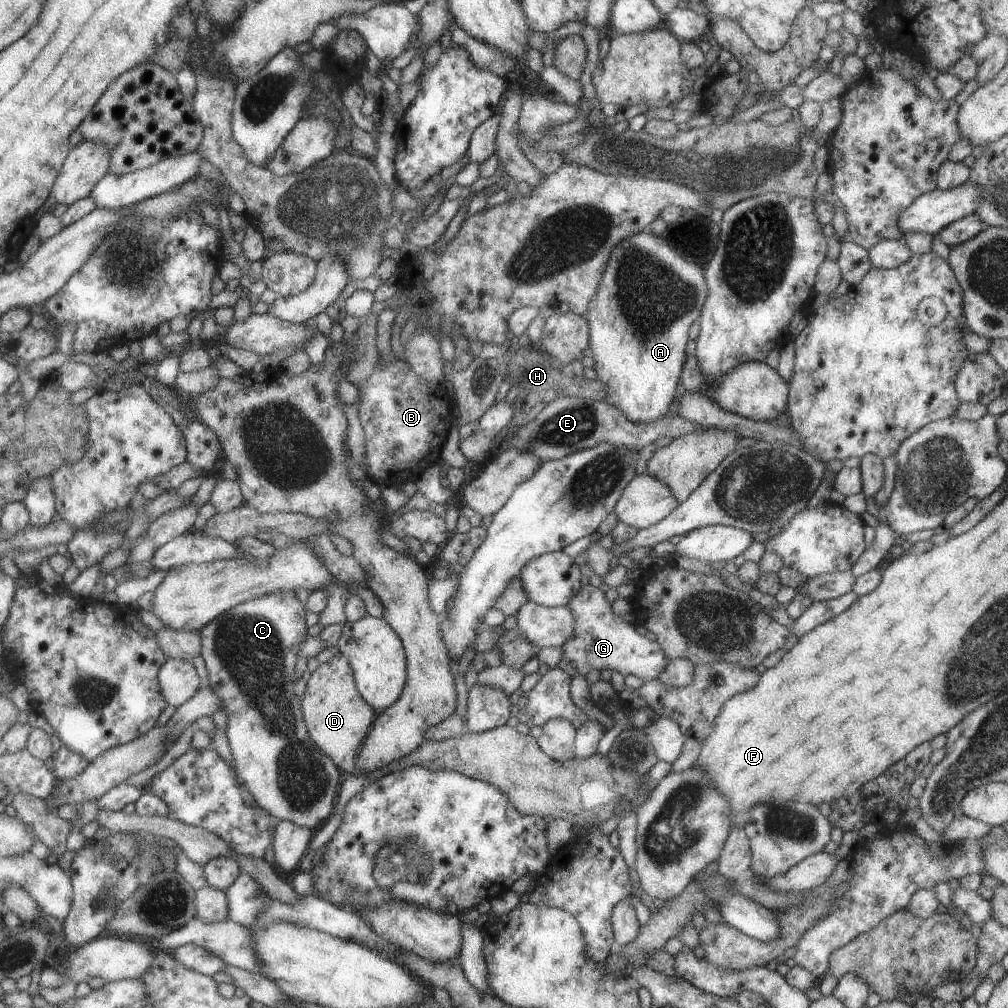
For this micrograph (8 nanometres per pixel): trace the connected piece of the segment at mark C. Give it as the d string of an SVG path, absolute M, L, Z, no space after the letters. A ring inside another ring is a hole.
M275 590L245 600L221 612L200 628L199 654L207 669L207 684L217 700L221 700L219 710L223 710L228 720L224 732L238 780L251 794L254 802L277 821L287 820L314 832L332 816L341 780L340 770L311 742L300 700L295 695L294 683L291 681L299 646L308 637L305 611L304 604L295 598L293 591Z

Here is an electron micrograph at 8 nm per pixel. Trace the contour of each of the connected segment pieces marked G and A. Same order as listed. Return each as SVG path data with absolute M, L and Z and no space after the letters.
M583 585L577 594L567 602L575 618L573 636L569 636L561 646L563 659L575 668L579 676L585 678L591 670L610 670L623 677L633 674L642 681L657 679L659 673L668 663L656 640L649 640L635 630L634 623L627 623L625 616L617 616L611 611L610 602L605 599L602 589L592 585Z
M648 229L641 230L637 234L625 237L625 240L621 240L611 249L609 260L605 264L605 270L602 272L597 290L593 293L593 298L589 300L589 308L587 308L584 317L587 320L587 326L589 326L589 355L595 360L593 368L597 381L605 384L605 402L614 406L617 410L621 410L631 422L645 423L649 420L657 420L657 418L666 414L667 408L669 408L674 398L675 386L677 386L677 382L680 382L680 372L686 359L685 344L688 339L689 326L691 326L691 322L698 319L698 314L701 312L706 296L707 288L703 278L703 270L694 262L685 261L681 253L662 235L655 236Z

